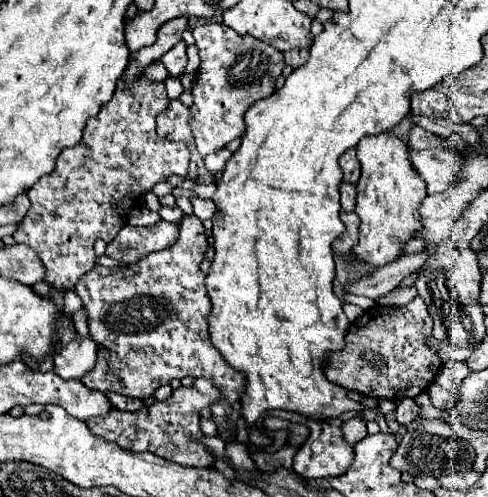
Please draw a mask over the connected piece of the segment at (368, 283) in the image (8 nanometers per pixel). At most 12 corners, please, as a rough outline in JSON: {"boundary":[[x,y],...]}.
{"boundary":[[427,249],[401,255],[347,291],[379,299],[429,261]]}

